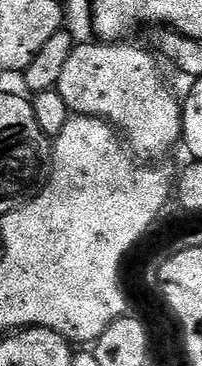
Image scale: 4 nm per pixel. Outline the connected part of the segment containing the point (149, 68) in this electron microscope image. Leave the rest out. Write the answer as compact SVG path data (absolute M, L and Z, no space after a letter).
M95 42L96 44L77 43L70 58L66 58L66 67L62 78L58 78L55 91L66 98L66 106L78 116L96 116L115 126L121 133L132 132L136 139L137 157L164 156L175 144L181 143L184 135L184 114L181 101L168 89L160 68L156 65L157 57L144 48L135 48L132 42Z

